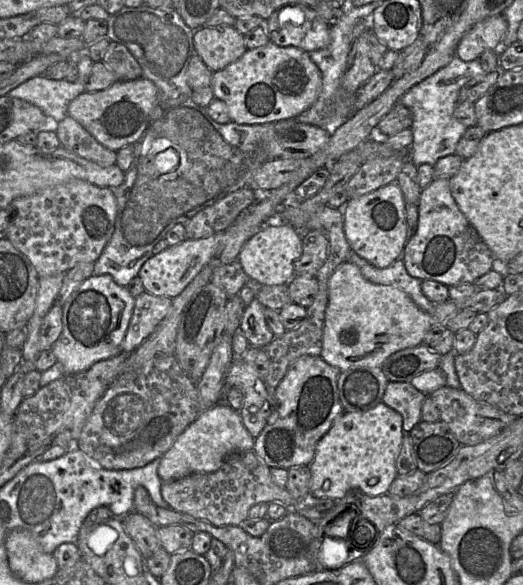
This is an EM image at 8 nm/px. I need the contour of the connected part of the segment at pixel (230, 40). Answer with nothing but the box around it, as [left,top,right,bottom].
[194,26,247,72]

